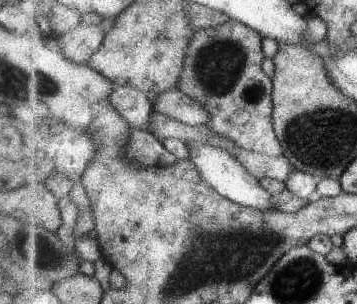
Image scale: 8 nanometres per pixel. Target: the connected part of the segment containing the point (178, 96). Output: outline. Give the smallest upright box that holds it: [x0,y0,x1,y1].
[153,89,210,125]

